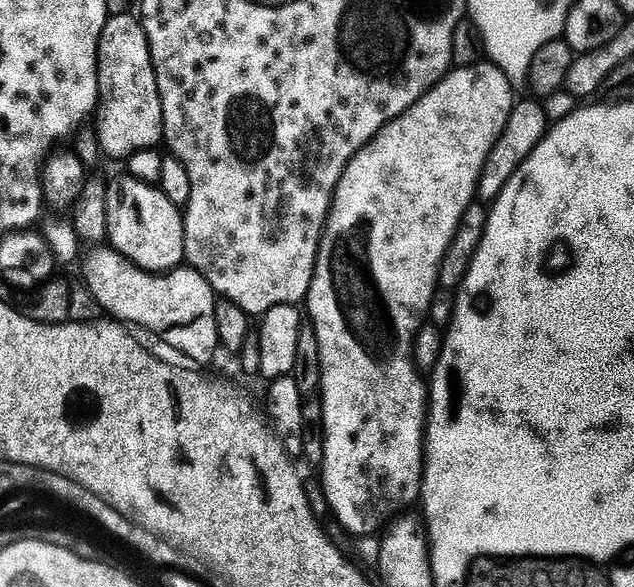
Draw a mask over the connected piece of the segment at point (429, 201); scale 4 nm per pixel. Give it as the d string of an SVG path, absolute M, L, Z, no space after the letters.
M482 61L475 64L474 67L457 67L450 70L449 74L433 86L419 102L411 105L411 109L407 109L407 113L403 113L398 119L391 120L362 151L355 153L355 157L343 173L336 194L333 195L333 208L329 211L329 220L325 224L325 235L321 238L321 249L317 254L317 268L309 290L307 315L319 337L319 353L321 354L319 408L321 407L321 415L325 418L325 435L323 434L325 456L320 465L319 474L321 474L322 481L325 482L323 496L328 503L331 515L334 515L351 534L355 535L354 537L372 536L374 533L380 532L390 520L404 512L401 511L404 507L409 507L413 502L421 499L421 485L425 469L427 383L426 380L424 383L417 376L417 371L413 368L413 338L416 337L421 322L424 319L426 321L430 314L433 295L439 288L441 262L459 229L461 218L464 217L465 210L478 198L478 187L485 163L488 162L493 147L503 134L508 118L511 117L515 104L513 94L515 94L513 84L494 63Z

